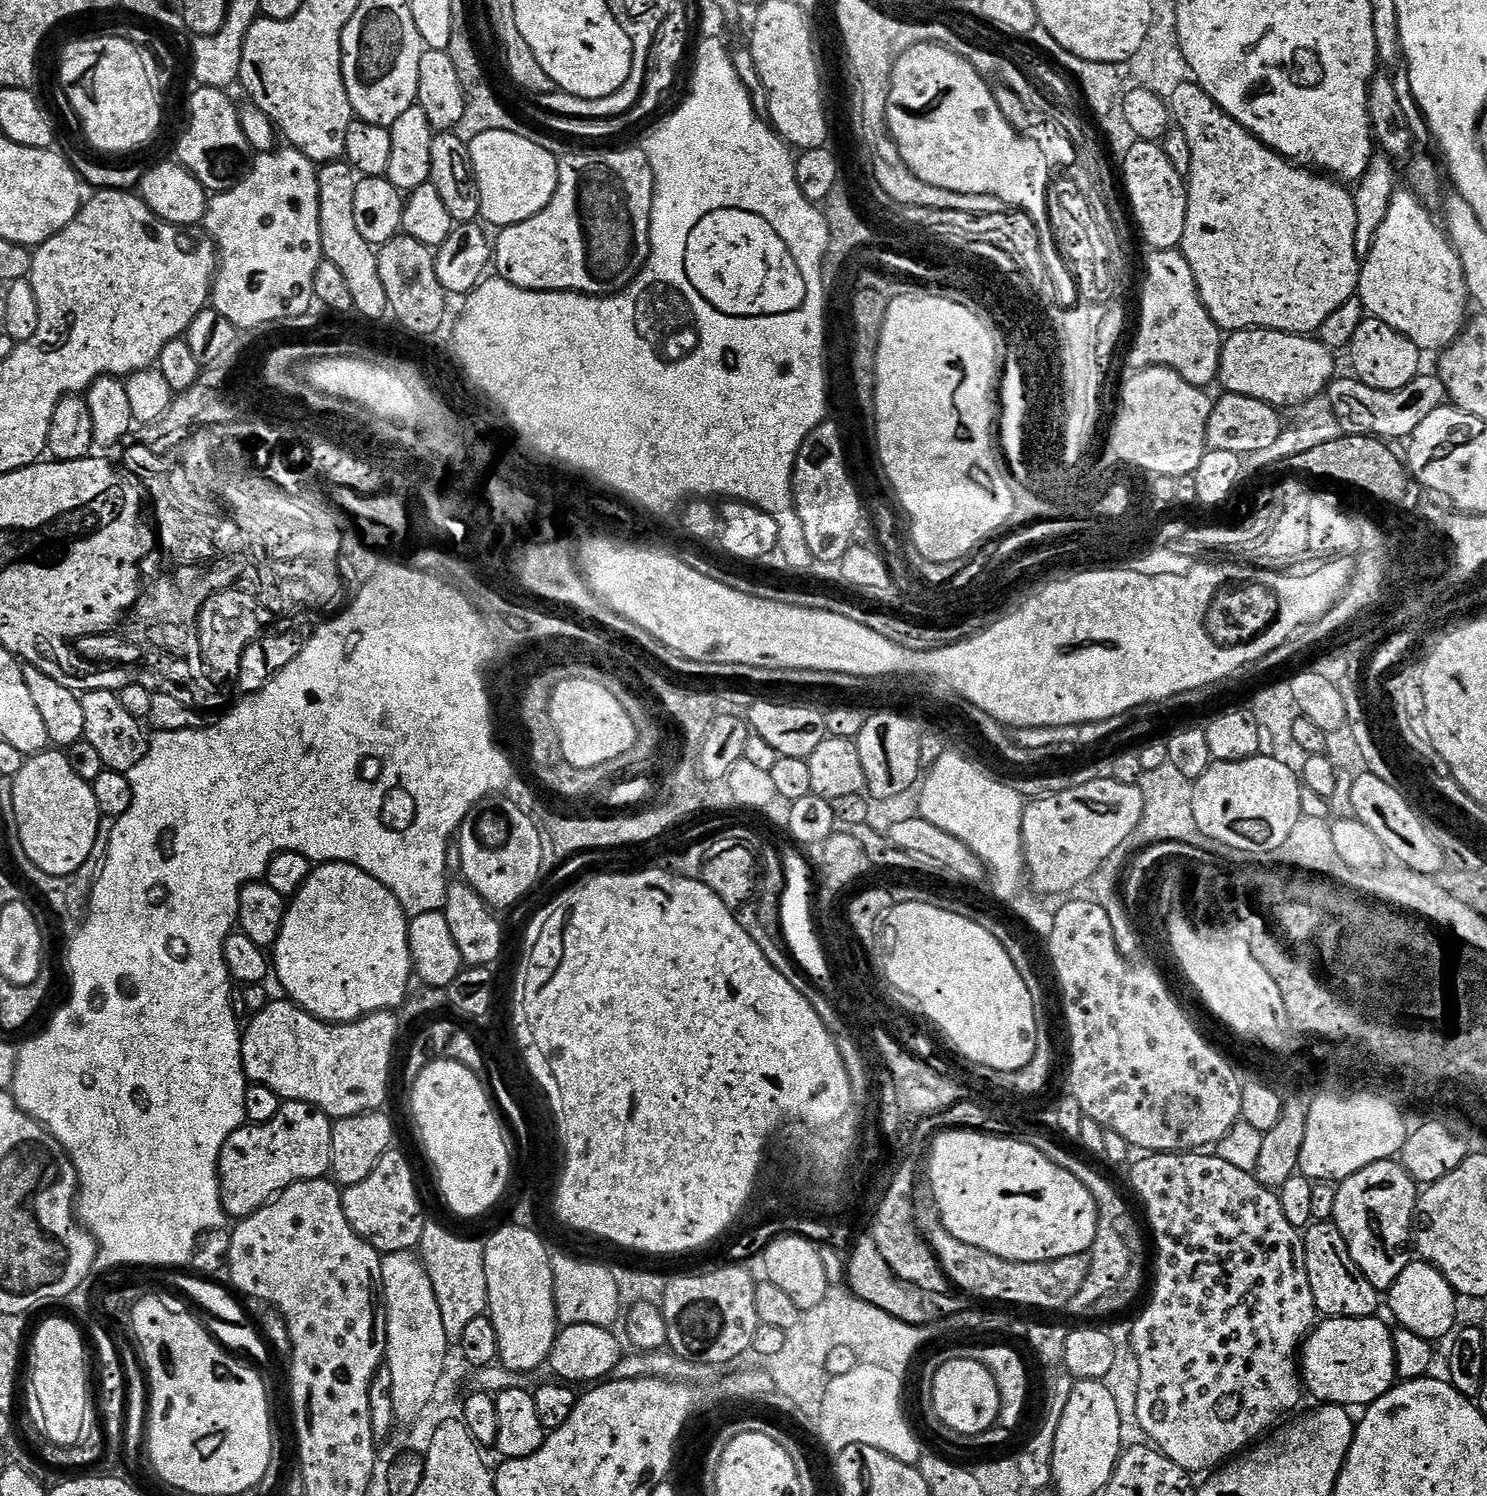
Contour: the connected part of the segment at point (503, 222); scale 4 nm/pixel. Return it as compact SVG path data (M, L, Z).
M486 130L486 134L478 134L478 138L468 141L468 157L472 160L472 173L476 175L476 185L480 187L480 216L488 219L496 230L526 222L526 218L534 218L554 198L556 187L560 181L560 162L556 155L526 138L522 134L514 134L506 130Z

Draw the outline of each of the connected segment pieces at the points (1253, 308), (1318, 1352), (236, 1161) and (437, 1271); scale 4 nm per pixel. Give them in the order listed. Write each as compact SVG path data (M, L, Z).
M1189 82L1178 86L1178 90L1171 93L1171 103L1174 105L1174 120L1184 131L1188 144L1192 150L1192 177L1187 177L1188 185L1188 217L1182 251L1190 266L1196 271L1196 284L1200 288L1200 297L1217 324L1224 330L1243 330L1246 328L1269 328L1275 332L1294 332L1297 334L1319 333L1322 322L1338 310L1348 300L1357 295L1360 287L1360 272L1362 256L1356 253L1358 249L1358 210L1356 198L1351 191L1347 192L1345 185L1339 179L1328 174L1321 174L1308 166L1301 166L1286 156L1281 156L1275 148L1269 148L1255 133L1248 131L1243 124L1227 112L1216 102L1213 93L1205 90L1199 83Z
M1374 1316L1324 1318L1302 1349L1302 1379L1307 1391L1328 1406L1367 1406L1382 1398L1398 1380L1393 1329Z
M300 1100L281 1103L278 1114L265 1124L249 1123L243 1128L234 1130L222 1146L220 1155L220 1193L224 1203L224 1211L229 1217L243 1218L262 1210L266 1205L278 1199L290 1186L300 1184L304 1180L318 1180L327 1177L332 1171L332 1155L334 1154L334 1120L321 1108L312 1104L304 1104Z
M428 1222L424 1225L418 1252L424 1267L428 1269L436 1296L440 1299L449 1341L463 1341L466 1326L470 1326L474 1318L489 1311L484 1244L481 1241L467 1240L464 1236L455 1236L450 1229Z

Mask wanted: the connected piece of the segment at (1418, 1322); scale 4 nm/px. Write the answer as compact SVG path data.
M1423 1258L1413 1259L1412 1263L1406 1266L1406 1270L1398 1274L1386 1296L1387 1307L1388 1304L1392 1307L1397 1320L1395 1323L1399 1327L1433 1342L1439 1342L1448 1331L1451 1333L1457 1327L1456 1301L1458 1295L1451 1282L1439 1268Z

